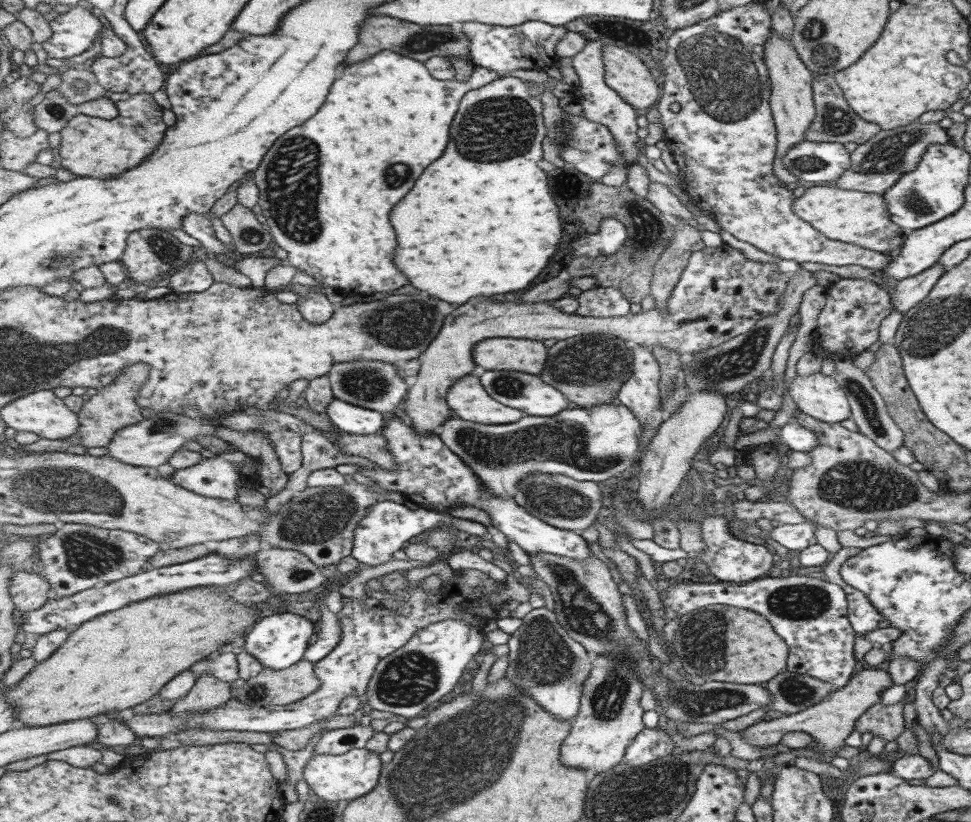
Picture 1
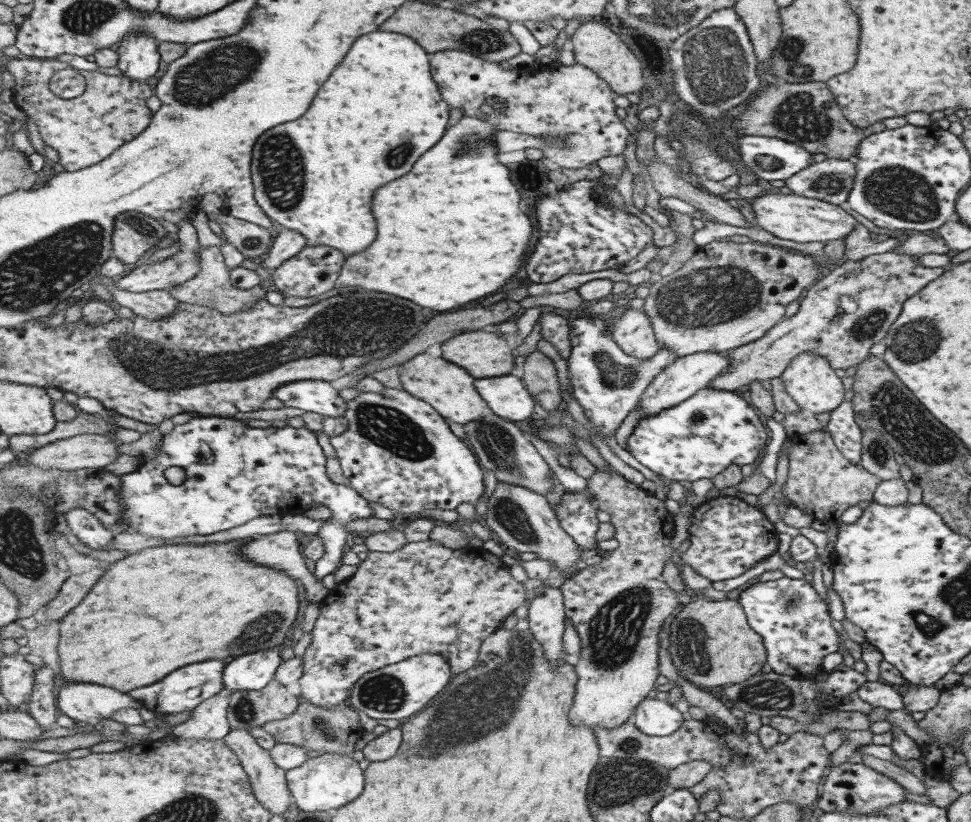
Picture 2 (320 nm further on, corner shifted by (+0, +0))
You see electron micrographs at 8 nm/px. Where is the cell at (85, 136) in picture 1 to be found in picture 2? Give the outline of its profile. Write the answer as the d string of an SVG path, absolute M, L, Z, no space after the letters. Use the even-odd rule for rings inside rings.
M28 57L25 59L11 59L7 65L7 71L15 77L13 87L13 102L22 109L26 116L30 117L42 136L44 144L50 146L58 152L59 163L67 172L75 172L89 168L109 156L113 155L119 147L125 143L130 143L131 140L137 139L147 127L150 126L154 118L154 113L147 108L147 100L151 96L155 96L153 88L149 84L134 81L129 77L122 78L121 76L107 76L101 72L86 72L86 80L88 87L86 91L77 98L64 99L57 96L50 87L50 82L55 77L55 74L61 70L68 69L68 65L55 59L36 59Z

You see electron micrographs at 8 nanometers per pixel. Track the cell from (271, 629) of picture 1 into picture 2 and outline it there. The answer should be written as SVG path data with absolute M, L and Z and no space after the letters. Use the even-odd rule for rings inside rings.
M284 645L276 646L269 650L245 654L227 663L223 677L225 689L259 691L266 688L275 680L278 668L282 666L283 647Z

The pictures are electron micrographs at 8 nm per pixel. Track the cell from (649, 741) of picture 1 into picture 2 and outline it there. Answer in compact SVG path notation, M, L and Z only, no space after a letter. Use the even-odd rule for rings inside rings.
M648 697L635 708L631 722L647 736L665 736L675 732L683 719L667 701Z

